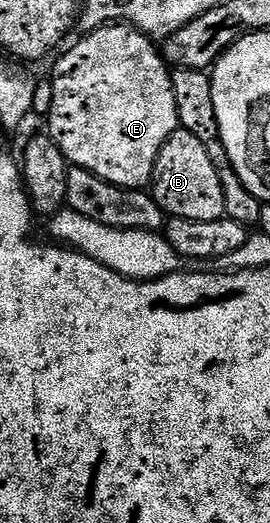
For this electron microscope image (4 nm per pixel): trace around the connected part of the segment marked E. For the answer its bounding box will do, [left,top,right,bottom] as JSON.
[47,23,174,189]

